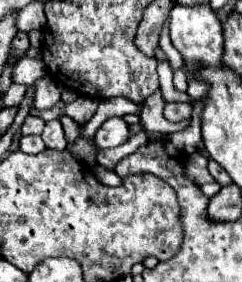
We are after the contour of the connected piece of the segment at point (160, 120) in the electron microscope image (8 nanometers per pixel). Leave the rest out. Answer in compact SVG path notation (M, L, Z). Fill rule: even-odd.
M161 91L153 93L147 103L143 103L143 111L139 113L141 117L141 125L145 131L159 131L159 133L175 133L181 131L189 125L189 121L183 123L171 123L163 117L163 99L161 99Z

